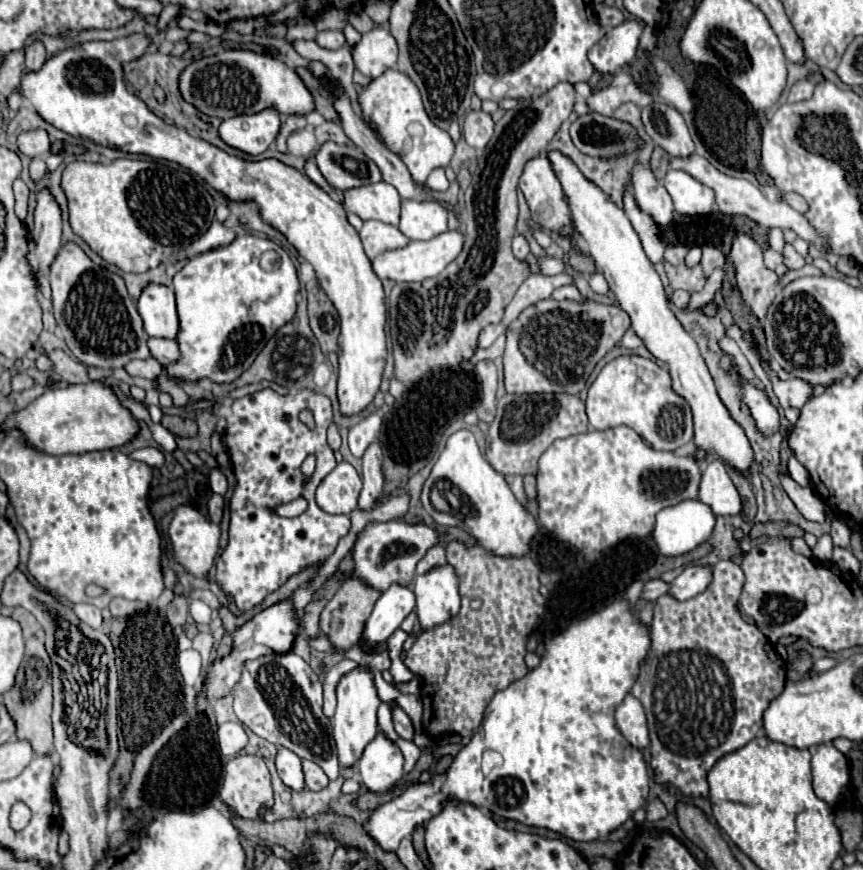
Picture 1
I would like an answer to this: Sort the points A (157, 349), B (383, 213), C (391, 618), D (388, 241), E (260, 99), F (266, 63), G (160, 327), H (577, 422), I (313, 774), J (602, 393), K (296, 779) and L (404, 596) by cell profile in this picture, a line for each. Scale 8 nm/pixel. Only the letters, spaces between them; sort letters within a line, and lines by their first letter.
A
B
C L
D
E F
G
H
I
J
K

